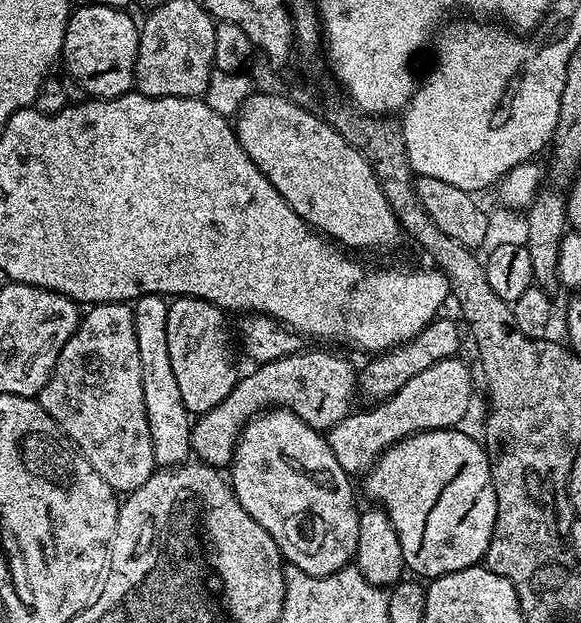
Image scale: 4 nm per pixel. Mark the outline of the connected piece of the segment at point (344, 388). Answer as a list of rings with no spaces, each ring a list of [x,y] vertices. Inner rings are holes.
[[[306,349],[286,355],[282,359],[257,364],[256,370],[249,377],[241,376],[237,380],[230,395],[226,395],[226,399],[222,399],[218,407],[199,414],[195,418],[192,426],[192,453],[197,462],[213,467],[227,466],[232,460],[232,452],[236,449],[240,432],[248,426],[248,422],[253,417],[258,417],[269,409],[291,409],[292,413],[298,415],[298,419],[305,421],[311,429],[321,431],[332,429],[340,420],[353,412],[352,396],[357,396],[358,393],[357,370],[355,368],[352,370],[351,363],[336,353],[323,353],[320,349]]]

